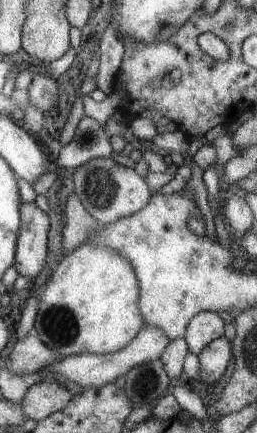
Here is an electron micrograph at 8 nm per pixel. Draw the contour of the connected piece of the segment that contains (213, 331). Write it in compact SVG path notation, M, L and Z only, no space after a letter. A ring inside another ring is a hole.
M204 310L193 315L186 326L185 342L187 351L195 356L209 342L223 335L224 322L218 313Z

